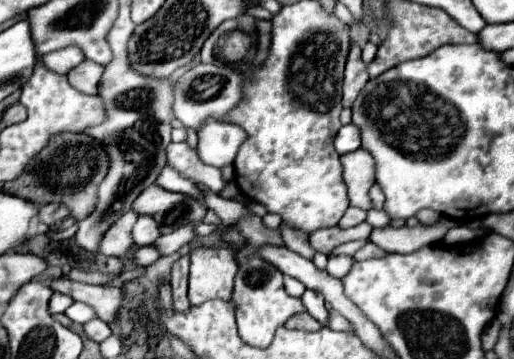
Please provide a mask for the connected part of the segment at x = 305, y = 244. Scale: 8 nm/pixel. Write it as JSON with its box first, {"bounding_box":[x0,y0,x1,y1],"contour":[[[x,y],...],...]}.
{"bounding_box":[281,224,315,258],"contour":[[[281,224],[281,234],[283,234],[283,240],[285,240],[285,246],[291,248],[293,252],[305,256],[305,258],[313,258],[315,250],[311,250],[311,244],[309,244],[309,234],[307,232],[301,232],[301,230],[295,230],[293,226],[287,226],[287,224]]]}

